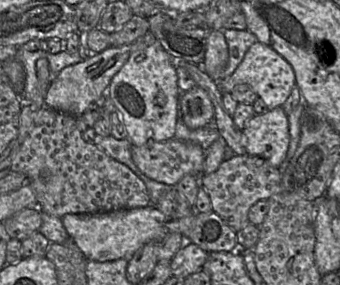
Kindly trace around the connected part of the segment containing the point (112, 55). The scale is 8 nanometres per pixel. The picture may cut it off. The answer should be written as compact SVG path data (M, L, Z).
M148 31L142 38L131 44L109 47L88 59L63 68L48 87L44 98L45 106L75 117L81 116L97 98L107 92L113 76L126 63L131 53L136 50L136 44L141 41L155 40L152 33Z

